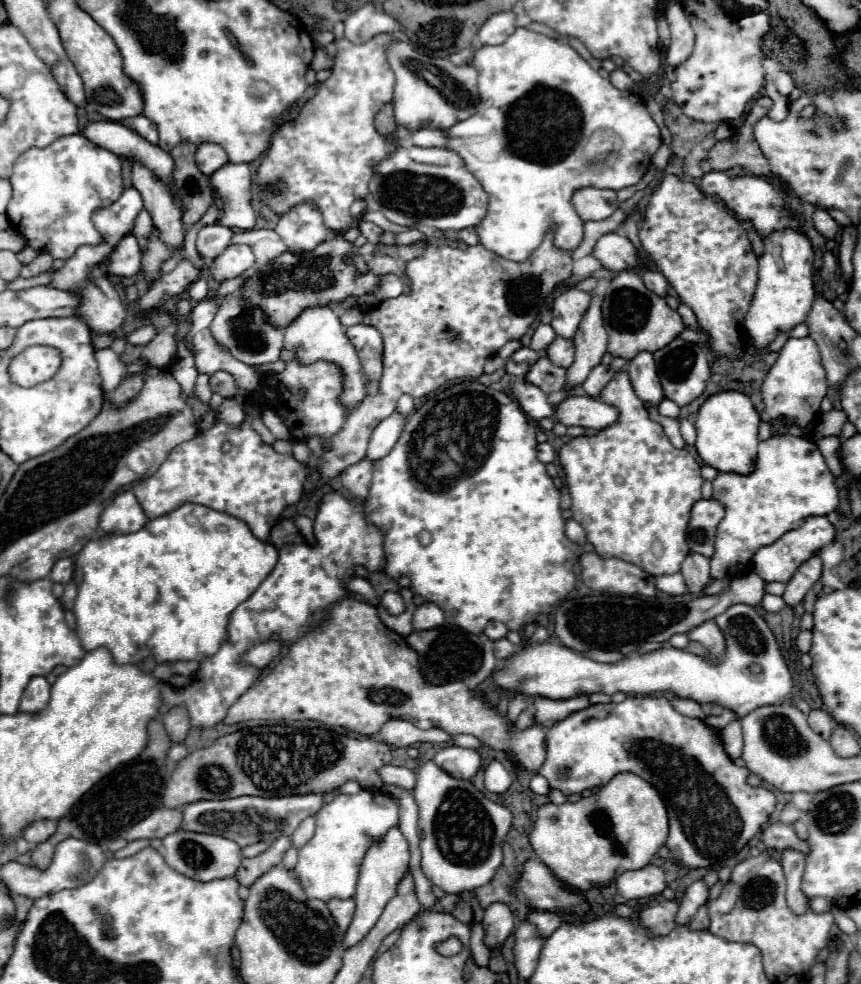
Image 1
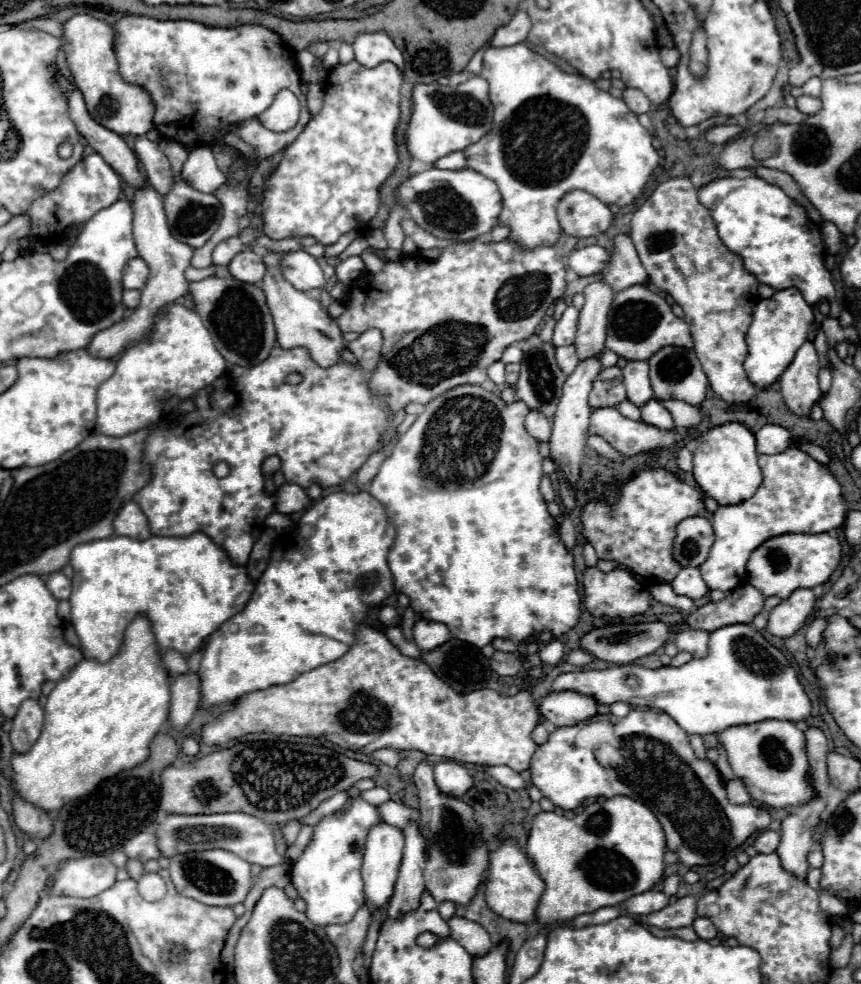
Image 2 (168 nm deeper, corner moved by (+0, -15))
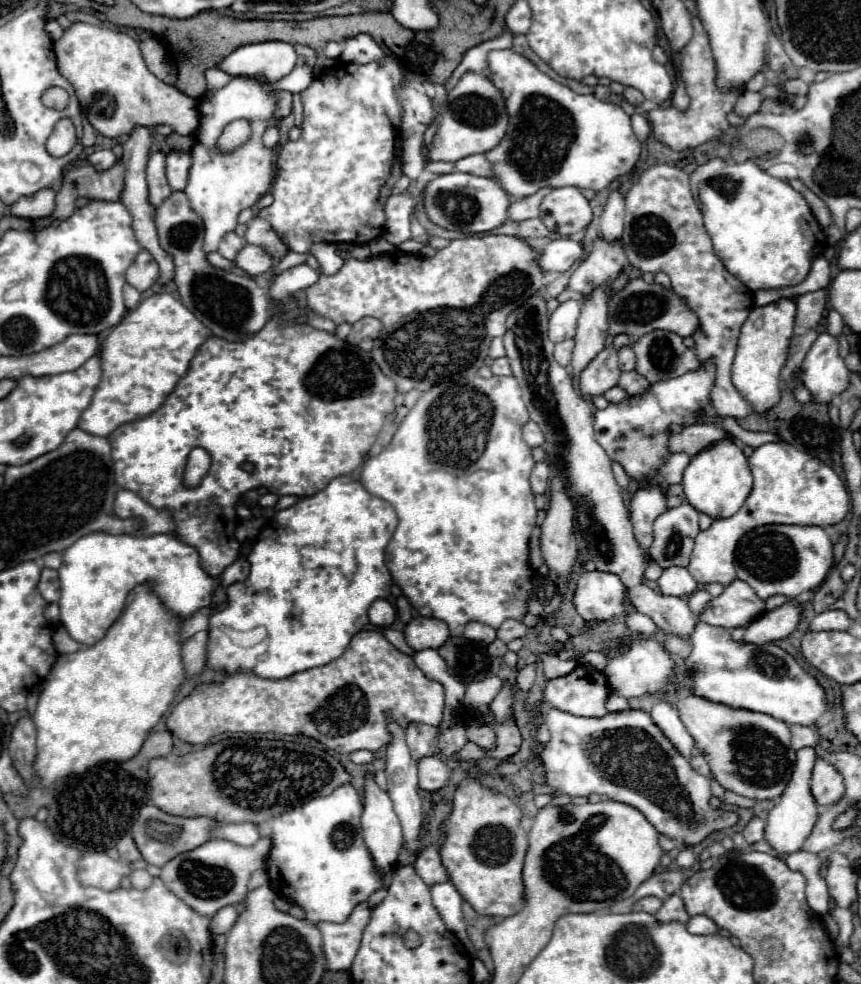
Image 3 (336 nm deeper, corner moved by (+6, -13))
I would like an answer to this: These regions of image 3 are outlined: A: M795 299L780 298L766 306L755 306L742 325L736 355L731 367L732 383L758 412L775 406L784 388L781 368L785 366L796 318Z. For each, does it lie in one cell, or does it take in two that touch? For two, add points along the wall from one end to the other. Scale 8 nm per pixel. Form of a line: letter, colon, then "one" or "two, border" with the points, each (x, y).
A: one

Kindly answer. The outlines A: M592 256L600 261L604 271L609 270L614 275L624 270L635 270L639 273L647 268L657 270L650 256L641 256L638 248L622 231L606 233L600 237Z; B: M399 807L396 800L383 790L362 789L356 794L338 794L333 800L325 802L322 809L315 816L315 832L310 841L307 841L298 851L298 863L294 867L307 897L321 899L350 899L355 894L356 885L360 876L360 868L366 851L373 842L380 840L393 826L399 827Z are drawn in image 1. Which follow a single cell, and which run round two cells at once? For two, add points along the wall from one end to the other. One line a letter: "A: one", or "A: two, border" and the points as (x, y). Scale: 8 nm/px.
A: one
B: one

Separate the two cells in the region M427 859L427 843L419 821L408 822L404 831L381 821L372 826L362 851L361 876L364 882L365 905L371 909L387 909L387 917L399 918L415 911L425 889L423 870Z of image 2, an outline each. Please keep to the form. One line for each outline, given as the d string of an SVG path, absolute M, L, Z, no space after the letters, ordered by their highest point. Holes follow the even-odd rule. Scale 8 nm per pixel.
M412 820L404 828L405 846L393 896L387 906L387 917L399 918L415 911L425 889L423 870L427 859L427 843L419 828L419 821Z
M384 821L370 828L362 851L361 876L364 882L365 905L369 905L372 910L387 908L398 879L404 846L405 837L400 828Z

